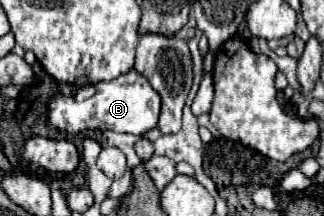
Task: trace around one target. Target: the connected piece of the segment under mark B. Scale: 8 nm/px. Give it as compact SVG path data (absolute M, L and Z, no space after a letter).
M129 70L127 74L111 80L111 82L99 82L97 86L91 86L91 90L81 88L75 96L61 96L55 94L45 112L45 122L51 128L57 128L61 132L77 134L81 130L113 130L113 132L129 132L143 136L151 128L157 126L161 110L161 98L151 88L147 78L143 78L139 72Z

